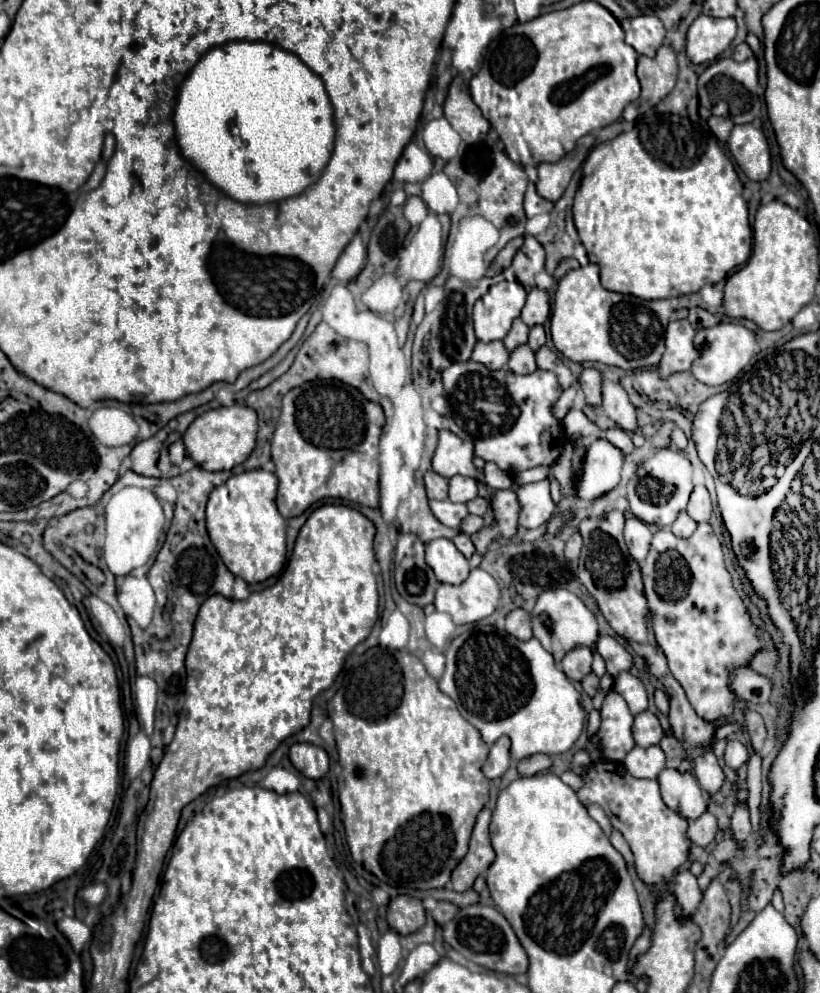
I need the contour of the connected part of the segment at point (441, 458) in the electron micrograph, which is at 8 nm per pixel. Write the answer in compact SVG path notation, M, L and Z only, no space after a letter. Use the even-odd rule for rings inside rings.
M440 431L438 445L432 457L432 469L446 479L454 475L468 475L478 477L476 467L472 465L472 441L464 441L452 431Z

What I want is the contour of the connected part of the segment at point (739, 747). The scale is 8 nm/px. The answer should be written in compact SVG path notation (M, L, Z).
M736 739L728 741L726 751L724 751L724 763L726 763L726 767L738 769L738 767L742 767L746 763L746 759L748 759L748 747L744 743L736 741Z

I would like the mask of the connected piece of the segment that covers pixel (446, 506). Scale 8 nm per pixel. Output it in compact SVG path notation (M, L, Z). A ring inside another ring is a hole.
M444 499L444 501L430 501L430 509L432 509L432 513L436 515L436 519L438 519L442 525L454 527L454 529L460 527L462 519L468 515L466 505L462 505L462 503L452 503L452 501L448 501L448 499Z

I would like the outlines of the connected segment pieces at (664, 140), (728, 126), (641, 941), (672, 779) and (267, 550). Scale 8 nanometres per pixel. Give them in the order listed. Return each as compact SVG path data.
M646 113L644 117L640 117L634 125L632 131L620 133L618 137L596 145L586 163L584 163L584 177L582 183L576 191L572 214L578 235L582 245L588 251L588 259L590 263L600 265L600 281L608 291L616 291L616 293L626 293L626 295L636 295L638 299L670 299L670 297L680 297L680 295L688 295L688 293L696 293L702 285L714 285L722 279L726 279L726 275L746 263L752 251L752 228L748 223L748 207L743 197L744 186L738 179L738 173L734 171L732 161L724 155L724 151L720 149L716 139L704 139L704 135L696 135L692 129L692 123L686 115L680 113Z
M710 117L708 119L708 127L710 127L710 131L720 139L720 141L726 141L728 139L728 135L730 135L730 131L732 131L732 127L734 127L734 123L730 121L730 119L724 119L724 117Z
M644 925L644 931L642 931L642 935L638 937L638 939L635 941L632 949L629 952L627 970L630 974L632 974L632 969L635 965L636 958L649 949L651 945L651 934L652 930L648 928L646 925Z
M664 769L658 775L658 783L664 803L684 819L698 819L706 811L698 781L690 773L682 775L676 769Z
M264 469L244 471L240 475L232 475L224 485L216 487L208 499L206 507L206 527L210 533L210 539L220 553L224 565L236 575L242 577L246 583L260 583L268 577L282 573L287 562L286 548L286 519L276 509L276 489L278 489L278 477L274 473L268 473Z

